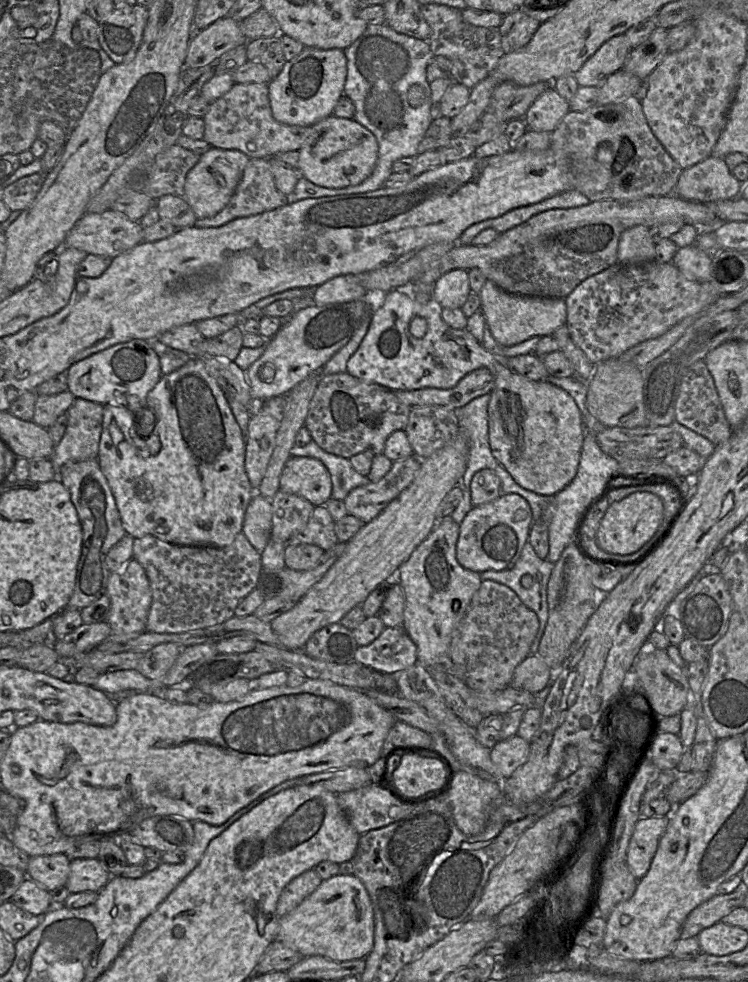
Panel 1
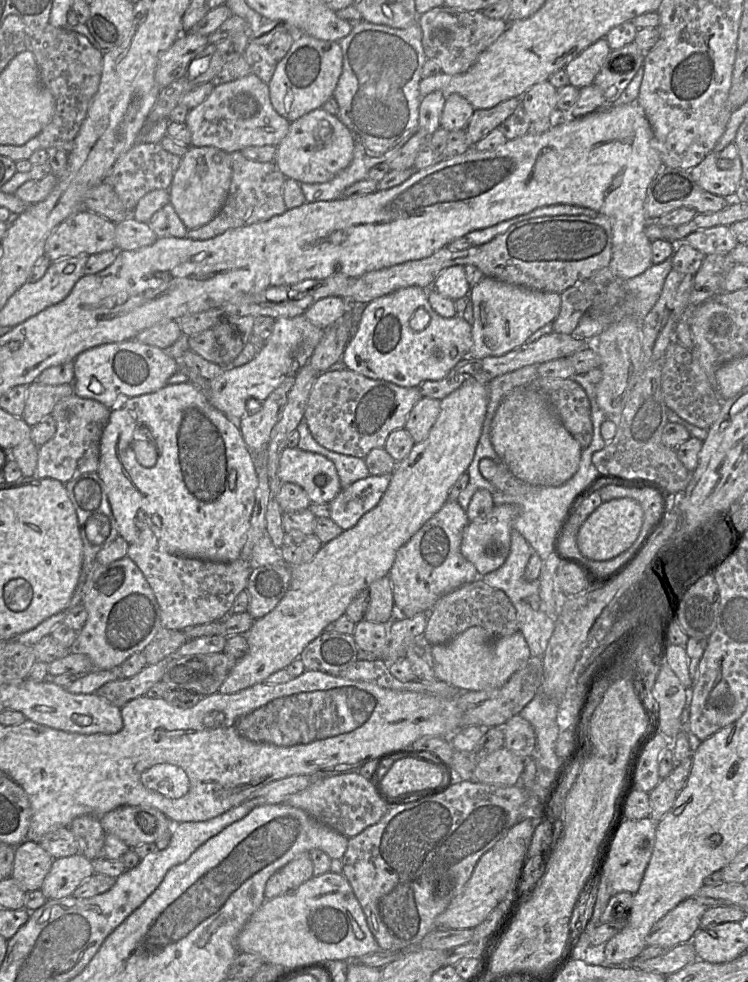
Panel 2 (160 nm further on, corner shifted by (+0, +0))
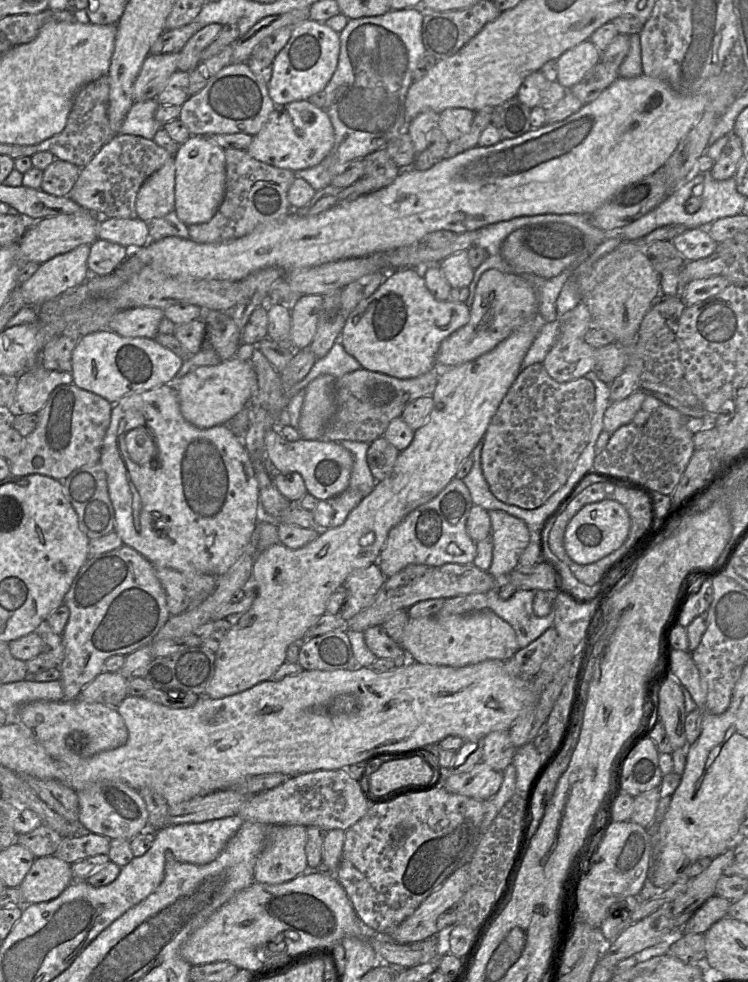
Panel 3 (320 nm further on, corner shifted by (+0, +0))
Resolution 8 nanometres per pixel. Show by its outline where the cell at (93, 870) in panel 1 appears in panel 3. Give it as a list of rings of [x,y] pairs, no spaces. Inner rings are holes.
[[[50,855],[35,859],[18,888],[23,904],[34,904],[55,899],[74,880],[71,864]]]

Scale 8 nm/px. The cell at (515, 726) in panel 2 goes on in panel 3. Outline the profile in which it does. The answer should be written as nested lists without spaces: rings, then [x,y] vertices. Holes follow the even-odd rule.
[[[508,730],[489,733],[483,738],[483,743],[483,763],[499,772],[512,764],[517,749],[511,742]]]

